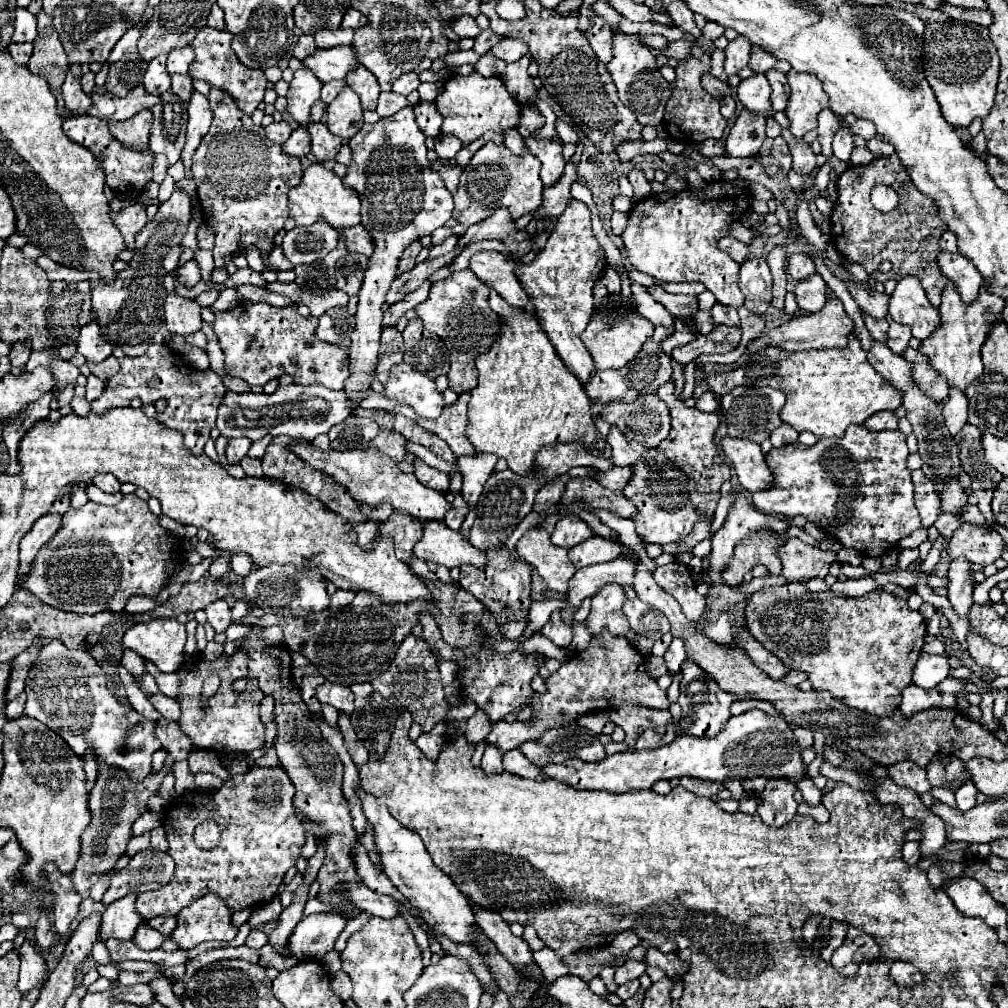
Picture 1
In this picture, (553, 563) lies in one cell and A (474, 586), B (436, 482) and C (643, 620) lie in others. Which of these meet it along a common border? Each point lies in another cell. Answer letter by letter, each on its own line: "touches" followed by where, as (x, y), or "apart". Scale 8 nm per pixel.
A: touches (525, 561)
B: apart
C: apart

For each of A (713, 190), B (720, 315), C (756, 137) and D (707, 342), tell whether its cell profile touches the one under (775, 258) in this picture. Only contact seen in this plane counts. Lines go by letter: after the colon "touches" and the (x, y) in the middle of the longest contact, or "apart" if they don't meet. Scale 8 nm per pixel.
A: apart
B: apart
C: apart
D: apart

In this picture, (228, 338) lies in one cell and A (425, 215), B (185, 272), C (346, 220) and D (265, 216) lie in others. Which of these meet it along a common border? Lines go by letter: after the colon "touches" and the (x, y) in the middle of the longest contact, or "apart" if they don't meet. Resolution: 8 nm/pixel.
A: touches (347, 378)
B: apart
C: apart
D: apart

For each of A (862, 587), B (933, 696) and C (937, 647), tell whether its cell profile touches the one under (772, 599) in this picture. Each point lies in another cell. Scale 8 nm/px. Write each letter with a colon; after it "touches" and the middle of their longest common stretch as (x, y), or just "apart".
A: touches (851, 597)
B: touches (900, 694)
C: touches (924, 643)

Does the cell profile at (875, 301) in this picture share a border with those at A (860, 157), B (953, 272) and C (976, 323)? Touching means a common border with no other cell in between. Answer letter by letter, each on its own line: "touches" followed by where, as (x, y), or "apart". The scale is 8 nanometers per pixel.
A: apart
B: apart
C: apart

